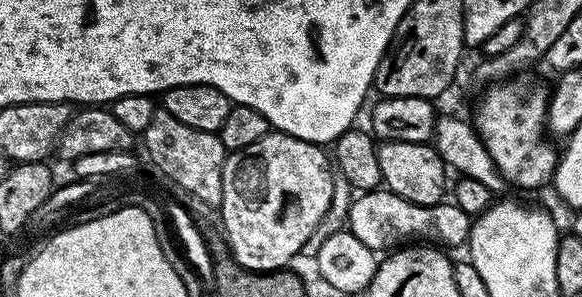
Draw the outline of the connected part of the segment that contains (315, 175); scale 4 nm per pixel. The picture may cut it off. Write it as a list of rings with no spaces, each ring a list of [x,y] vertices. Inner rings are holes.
[[[271,130],[252,146],[228,153],[223,166],[223,198],[219,205],[219,220],[234,260],[253,272],[276,272],[292,265],[289,263],[293,255],[304,249],[307,238],[311,238],[315,226],[319,226],[331,206],[334,179],[330,157],[322,145],[288,136],[285,132]]]

